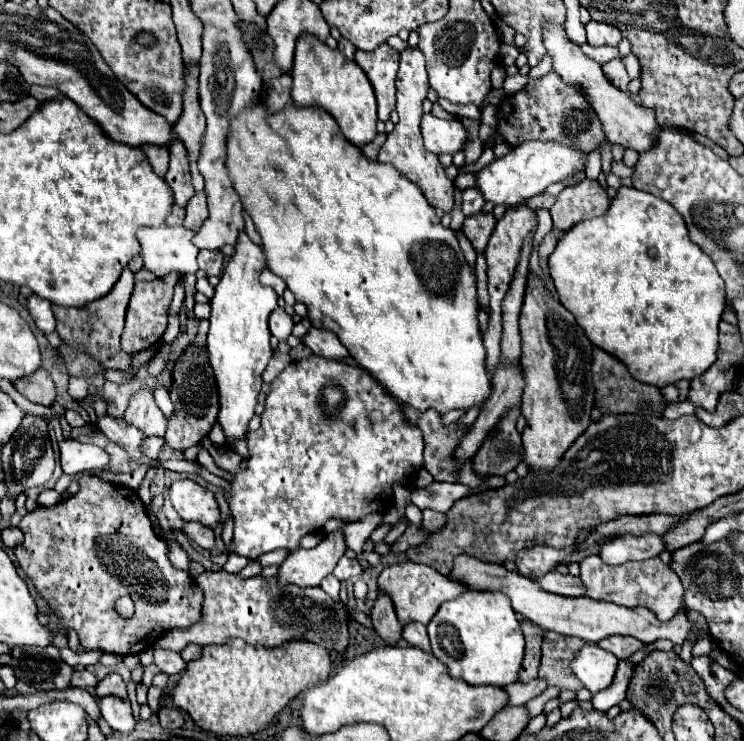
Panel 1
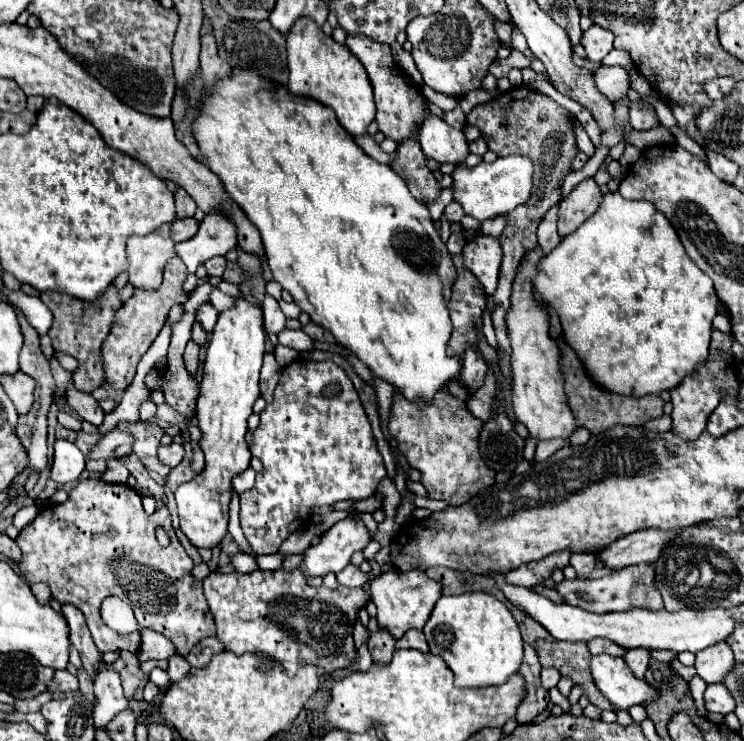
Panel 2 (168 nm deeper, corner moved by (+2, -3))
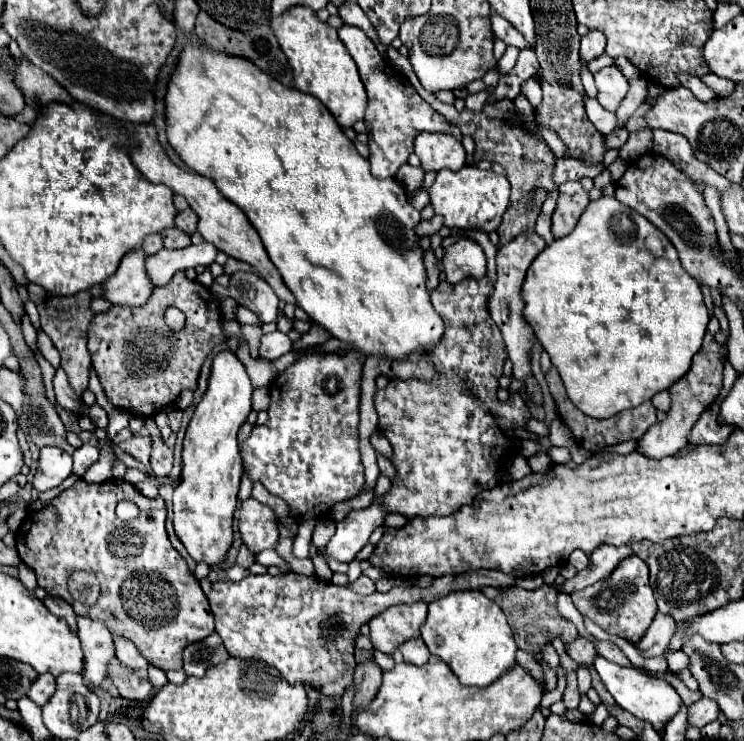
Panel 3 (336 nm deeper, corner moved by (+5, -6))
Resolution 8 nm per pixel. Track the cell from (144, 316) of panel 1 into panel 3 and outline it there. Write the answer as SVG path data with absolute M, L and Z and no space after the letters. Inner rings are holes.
M177 272L167 286L155 288L143 306L137 306L137 308L111 306L107 312L95 314L87 332L87 348L107 400L115 408L121 408L131 416L153 418L163 408L175 404L183 390L195 390L203 360L215 346L227 342L227 332L223 330L221 320L223 320L221 300L197 280L189 280L185 272ZM169 306L175 306L185 314L185 328L181 332L171 332L163 320L165 310Z

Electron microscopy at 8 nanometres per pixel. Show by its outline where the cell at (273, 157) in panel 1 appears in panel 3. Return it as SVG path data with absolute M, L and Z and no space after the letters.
M187 44L183 52L177 58L175 70L167 82L167 94L165 94L165 130L167 140L173 146L173 150L179 154L179 158L197 174L209 178L215 182L219 192L233 204L237 204L257 234L263 240L263 246L271 258L271 262L281 272L285 284L295 294L297 306L301 306L313 322L321 324L325 330L331 332L331 336L353 344L353 348L363 350L367 354L383 354L389 358L407 358L417 348L423 348L425 352L429 346L437 344L437 340L443 334L443 322L439 314L433 310L429 292L425 290L425 266L423 266L423 250L419 248L419 238L415 236L415 226L421 220L419 212L409 204L405 188L397 180L379 180L373 178L369 170L369 162L359 156L353 142L343 134L339 124L335 122L333 114L311 94L303 94L297 88L283 86L281 82L273 80L269 74L257 70L251 62L245 62L245 58L237 58L231 54L223 54L211 48L203 48L205 44Z

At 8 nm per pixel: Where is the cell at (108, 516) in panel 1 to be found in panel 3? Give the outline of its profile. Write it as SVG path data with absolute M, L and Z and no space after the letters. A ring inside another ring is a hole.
M113 478L101 484L89 484L85 480L77 480L71 488L61 492L57 498L49 500L39 512L35 512L33 516L29 512L15 538L21 560L35 572L37 584L41 588L45 588L51 596L67 600L77 616L85 616L107 624L113 634L121 634L127 640L131 640L151 666L169 672L169 670L181 670L183 668L181 654L185 646L191 642L199 642L201 638L207 638L215 630L215 626L213 626L213 612L209 608L207 596L203 594L197 578L191 574L181 554L171 546L167 538L165 516L167 510L161 496L153 500L145 498L133 484L125 480ZM121 500L131 500L137 504L139 516L135 520L123 522L117 518L115 506ZM75 570L87 570L97 576L101 584L101 596L93 606L85 606L71 598L67 590L67 578Z

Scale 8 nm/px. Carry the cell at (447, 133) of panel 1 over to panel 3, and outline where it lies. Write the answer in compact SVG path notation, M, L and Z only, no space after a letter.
M423 132L415 138L415 154L425 172L439 172L443 168L459 170L465 166L465 150L459 140L447 134Z

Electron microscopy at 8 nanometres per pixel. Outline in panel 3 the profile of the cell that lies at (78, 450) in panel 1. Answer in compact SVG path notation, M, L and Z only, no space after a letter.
M51 446L41 448L39 460L37 460L37 472L31 484L37 492L45 492L49 488L59 486L71 474L71 468L73 468L73 460L69 454Z

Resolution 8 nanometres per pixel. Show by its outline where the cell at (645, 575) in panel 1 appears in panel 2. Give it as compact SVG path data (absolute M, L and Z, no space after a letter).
M576 553L572 557L570 565L576 569L576 573L590 575L594 571L594 567L596 567L596 557L592 553Z

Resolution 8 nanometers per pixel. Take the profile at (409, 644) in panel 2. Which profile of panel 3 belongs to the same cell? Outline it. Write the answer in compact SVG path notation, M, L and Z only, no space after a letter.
M415 638L415 640L409 640L405 642L395 654L393 654L393 660L397 664L401 662L407 662L407 664L413 664L413 666L423 666L427 660L429 660L431 652L427 650L425 642L421 638Z

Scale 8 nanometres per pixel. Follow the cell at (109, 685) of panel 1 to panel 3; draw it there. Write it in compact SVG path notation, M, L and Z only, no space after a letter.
M47 596L45 600L43 600L43 604L55 614L55 616L63 616L63 618L67 618L67 622L69 622L69 626L71 626L71 630L75 632L75 612L73 612L73 608L63 600L63 598L55 598L55 596Z

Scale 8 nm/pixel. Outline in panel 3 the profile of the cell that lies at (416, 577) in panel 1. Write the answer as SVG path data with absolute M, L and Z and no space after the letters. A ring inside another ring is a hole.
M399 604L369 622L371 644L383 654L393 654L397 646L419 636L419 628L427 618L427 604ZM403 606L403 608L401 608ZM403 610L403 612L401 612Z

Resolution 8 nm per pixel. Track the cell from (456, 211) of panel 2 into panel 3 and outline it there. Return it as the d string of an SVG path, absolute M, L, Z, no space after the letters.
M433 216L431 220L421 220L419 224L417 224L417 236L431 236L431 234L435 234L439 228L441 228L443 224L441 224L441 218L437 218L437 216Z

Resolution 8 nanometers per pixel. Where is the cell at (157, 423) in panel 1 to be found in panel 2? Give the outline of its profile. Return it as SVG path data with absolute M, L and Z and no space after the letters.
M116 427L114 431L106 433L106 435L98 441L98 445L96 445L96 449L92 451L90 459L108 459L108 457L112 457L112 455L116 455L116 457L128 455L130 449L132 449L132 445L134 445L134 435L132 435L128 429Z

